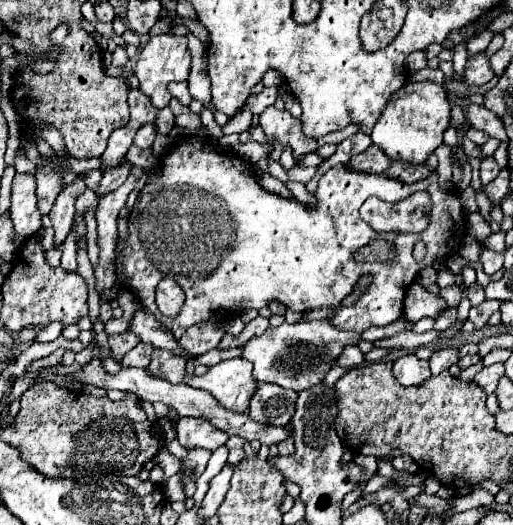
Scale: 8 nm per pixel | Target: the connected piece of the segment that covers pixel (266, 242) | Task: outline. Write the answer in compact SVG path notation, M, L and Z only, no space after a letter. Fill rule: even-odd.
M188 136L182 142L176 142L160 162L160 176L154 182L148 182L128 218L128 238L126 246L118 252L124 256L122 260L122 274L124 282L120 286L128 286L136 292L142 306L150 310L172 334L176 340L194 324L210 320L212 314L228 314L238 316L244 310L260 310L268 306L268 302L278 300L292 312L308 312L314 308L332 306L336 314L330 318L332 324L340 330L354 330L364 332L370 326L388 326L402 316L402 298L410 282L418 276L424 266L432 266L434 260L444 260L452 252L458 250L464 230L466 218L460 210L460 198L456 192L444 192L438 188L438 174L434 172L430 178L406 186L394 178L386 178L380 174L364 174L356 172L346 166L332 166L318 182L316 192L318 204L314 208L306 208L298 200L286 200L264 190L252 172L252 166L230 154L228 148L198 140L196 136ZM414 192L428 192L432 200L432 218L424 232L420 234L378 234L374 232L360 216L358 210L368 196L378 196L384 202L400 202ZM368 240L386 240L392 244L396 256L392 262L382 264L356 264L348 260L360 246L366 246ZM422 240L426 244L426 256L422 262L416 262L412 256L414 244ZM362 276L372 276L370 286L358 298L354 306L342 306L342 300L352 294L354 286ZM162 278L172 278L186 294L184 306L176 316L162 316L154 302L154 288Z

